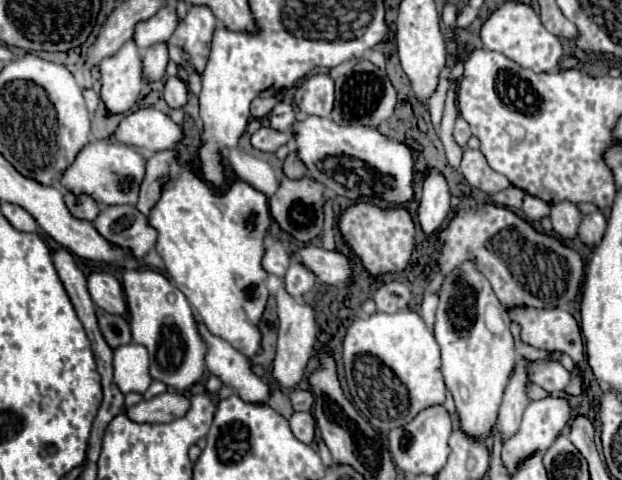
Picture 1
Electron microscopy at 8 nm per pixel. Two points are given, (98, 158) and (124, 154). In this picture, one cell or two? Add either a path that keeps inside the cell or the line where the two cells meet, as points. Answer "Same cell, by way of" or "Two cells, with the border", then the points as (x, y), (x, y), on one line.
Same cell, by way of (111, 155)

